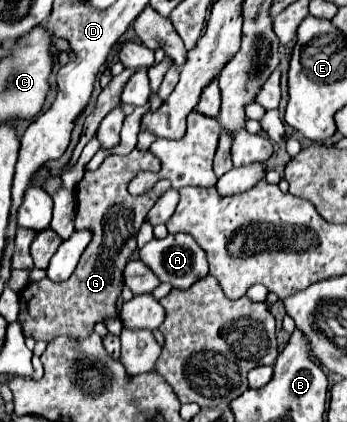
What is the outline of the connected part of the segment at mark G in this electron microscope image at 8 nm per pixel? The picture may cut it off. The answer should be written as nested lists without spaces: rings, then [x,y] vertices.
[[[133,149],[129,155],[109,155],[101,163],[97,171],[85,171],[83,179],[75,187],[77,195],[77,219],[75,227],[91,227],[91,245],[83,251],[77,269],[63,283],[53,283],[49,279],[41,279],[21,291],[21,313],[19,321],[23,323],[23,333],[33,339],[51,341],[57,335],[89,335],[95,323],[103,321],[105,315],[117,315],[115,301],[121,295],[123,283],[121,275],[125,263],[135,253],[137,231],[143,225],[149,209],[157,203],[157,199],[171,187],[167,179],[157,181],[157,185],[139,197],[129,195],[127,183],[139,171],[159,171],[161,163],[151,151]]]

